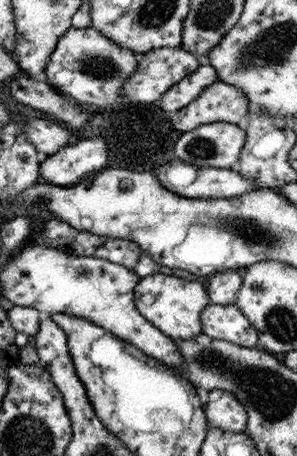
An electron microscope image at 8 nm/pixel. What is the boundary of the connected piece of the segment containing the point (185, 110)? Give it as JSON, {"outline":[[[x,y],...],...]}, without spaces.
{"outline":[[[219,80],[207,85],[199,96],[168,114],[172,127],[182,133],[193,130],[200,124],[231,123],[245,131],[249,101],[245,93]]]}

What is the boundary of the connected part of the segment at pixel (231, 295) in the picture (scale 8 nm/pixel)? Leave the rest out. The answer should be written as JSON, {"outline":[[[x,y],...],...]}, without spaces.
{"outline":[[[229,270],[214,273],[207,280],[207,298],[209,305],[235,305],[235,298],[241,284],[240,271]]]}

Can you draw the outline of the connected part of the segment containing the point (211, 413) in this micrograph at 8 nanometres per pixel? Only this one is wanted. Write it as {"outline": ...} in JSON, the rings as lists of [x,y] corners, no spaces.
{"outline":[[[213,390],[203,394],[203,412],[209,424],[225,432],[246,431],[246,411],[227,392]]]}

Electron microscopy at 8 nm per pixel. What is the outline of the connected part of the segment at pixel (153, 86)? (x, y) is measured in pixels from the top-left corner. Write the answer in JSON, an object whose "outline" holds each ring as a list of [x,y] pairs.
{"outline":[[[181,45],[176,47],[163,47],[153,49],[152,51],[141,53],[136,56],[137,70],[121,84],[121,94],[119,98],[124,98],[124,101],[129,102],[155,102],[159,100],[166,90],[169,90],[173,84],[177,84],[181,78],[195,72],[198,66],[204,63],[204,59],[189,51]]]}

